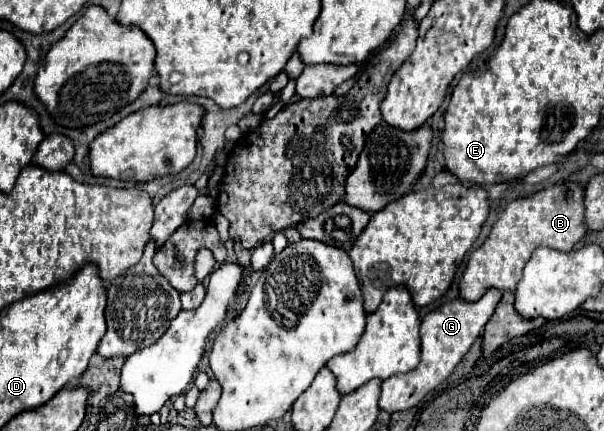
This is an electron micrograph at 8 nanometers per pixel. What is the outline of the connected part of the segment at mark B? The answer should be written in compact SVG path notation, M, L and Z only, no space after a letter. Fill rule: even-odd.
M562 182L548 186L528 198L514 200L506 206L498 222L492 226L486 242L476 248L468 260L464 276L460 280L460 298L476 302L488 288L514 292L524 264L532 252L540 246L570 252L578 240L584 238L584 190L578 184Z

